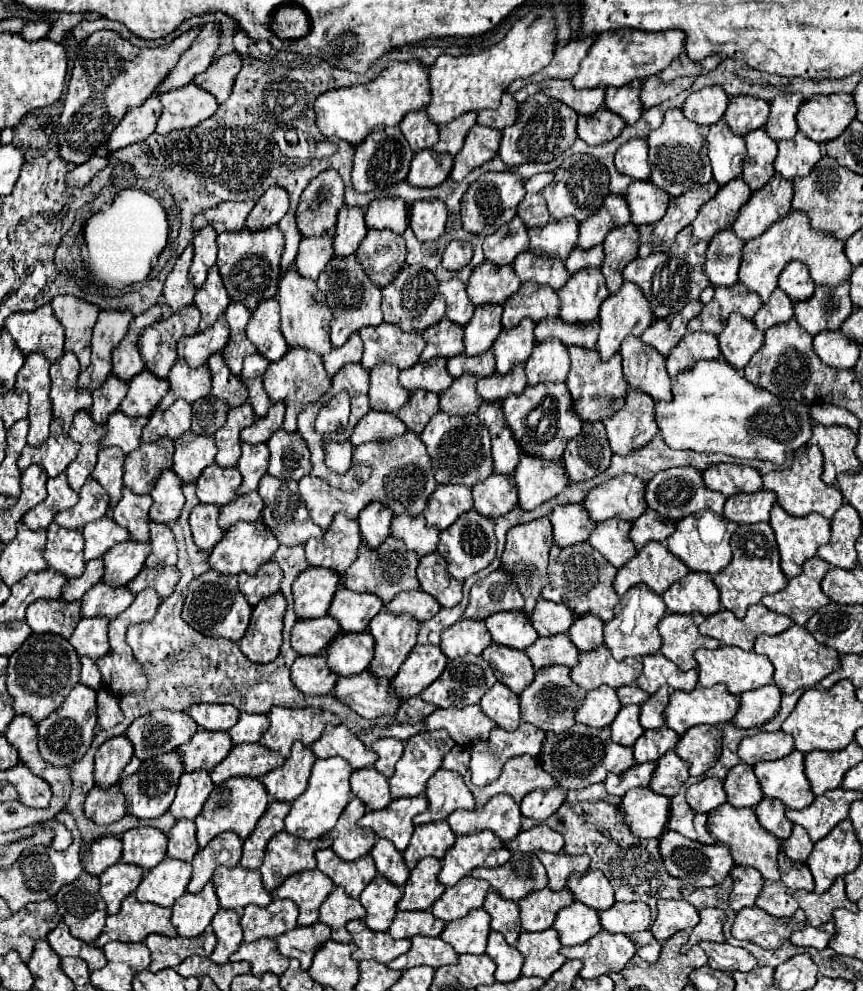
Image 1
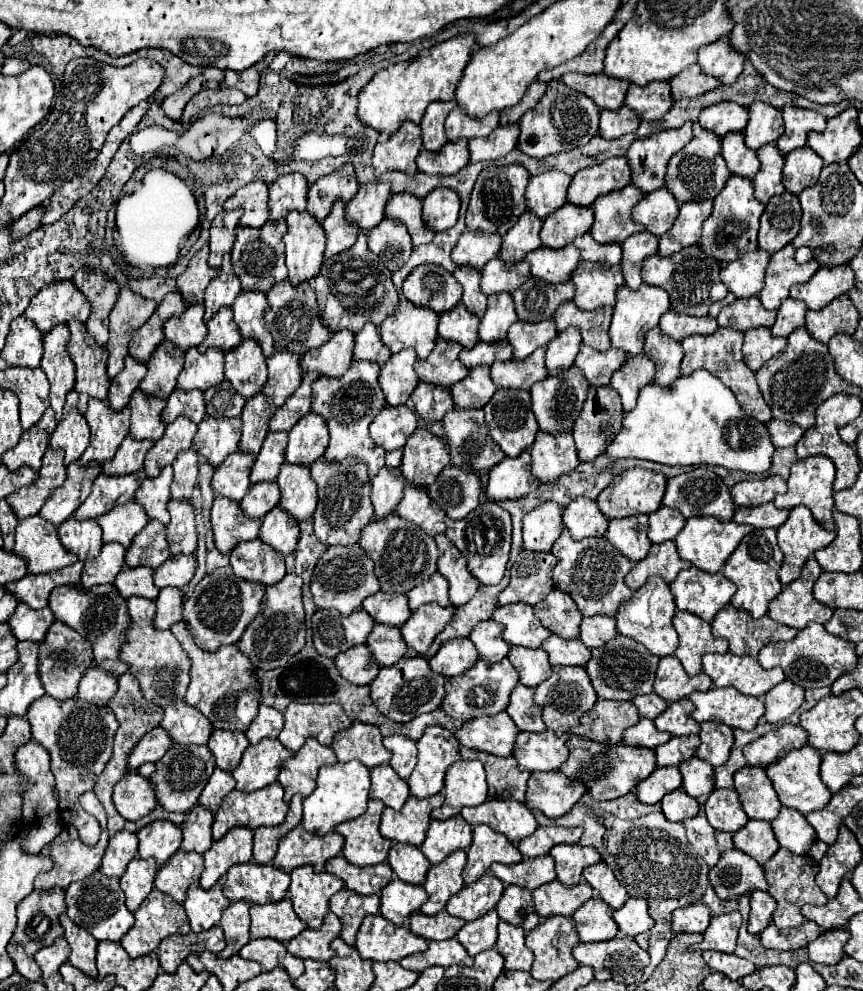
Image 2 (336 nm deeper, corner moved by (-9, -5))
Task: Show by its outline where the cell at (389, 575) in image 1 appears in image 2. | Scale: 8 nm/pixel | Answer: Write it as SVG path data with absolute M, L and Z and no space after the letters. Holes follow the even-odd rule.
M390 514L390 518L382 520L372 520L368 526L364 526L360 546L366 550L368 558L374 560L382 590L390 594L406 594L416 584L428 580L434 574L436 562L440 558L440 550L434 538L420 530L416 524L402 520L398 514Z

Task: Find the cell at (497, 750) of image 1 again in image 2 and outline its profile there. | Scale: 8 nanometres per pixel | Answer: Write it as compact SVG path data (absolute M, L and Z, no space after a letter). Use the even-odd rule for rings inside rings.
M552 730L542 734L538 732L520 732L514 744L514 758L518 760L520 770L528 772L550 772L558 770L566 758L568 734L556 736Z

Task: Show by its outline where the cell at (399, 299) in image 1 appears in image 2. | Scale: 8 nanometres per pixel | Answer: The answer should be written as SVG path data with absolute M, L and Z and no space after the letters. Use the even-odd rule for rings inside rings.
M422 264L404 280L402 294L420 308L430 308L436 314L452 310L460 298L460 284L450 272L436 264Z

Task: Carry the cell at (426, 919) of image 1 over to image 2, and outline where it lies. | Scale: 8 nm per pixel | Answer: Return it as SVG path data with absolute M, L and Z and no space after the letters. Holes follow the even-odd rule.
M446 910L438 912L436 916L426 916L422 912L410 914L410 930L418 936L424 936L426 940L448 940L454 938L456 932L464 926L466 922L450 916Z

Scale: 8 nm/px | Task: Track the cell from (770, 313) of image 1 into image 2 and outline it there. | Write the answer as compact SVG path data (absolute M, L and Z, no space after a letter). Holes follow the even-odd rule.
M786 298L778 308L778 318L772 326L772 334L774 336L790 336L796 328L802 328L806 310L808 308L804 306L804 302Z

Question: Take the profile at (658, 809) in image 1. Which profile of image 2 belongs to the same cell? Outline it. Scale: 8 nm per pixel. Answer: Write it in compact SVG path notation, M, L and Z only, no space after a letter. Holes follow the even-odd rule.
M682 788L666 794L662 800L662 812L670 822L682 822L686 818L692 818L698 814L698 810L700 810L700 806L698 806L696 798L684 794Z

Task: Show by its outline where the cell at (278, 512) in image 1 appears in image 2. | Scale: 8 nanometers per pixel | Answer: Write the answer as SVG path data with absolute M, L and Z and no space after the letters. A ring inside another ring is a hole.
M284 464L278 474L278 486L282 492L280 506L296 520L312 518L318 502L316 482L310 476L310 468L300 464Z

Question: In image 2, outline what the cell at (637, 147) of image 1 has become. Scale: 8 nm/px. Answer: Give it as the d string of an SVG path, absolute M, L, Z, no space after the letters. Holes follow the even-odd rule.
M688 120L682 128L660 130L650 138L634 140L628 150L634 186L638 186L644 194L662 188L668 160L692 138L692 122Z

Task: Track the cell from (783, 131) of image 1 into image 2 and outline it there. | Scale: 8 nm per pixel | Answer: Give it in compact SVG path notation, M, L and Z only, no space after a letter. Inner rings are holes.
M784 106L782 108L784 118L784 134L778 138L778 148L782 154L788 154L796 148L806 146L808 132L822 132L826 128L826 118L818 112L796 108L796 106Z

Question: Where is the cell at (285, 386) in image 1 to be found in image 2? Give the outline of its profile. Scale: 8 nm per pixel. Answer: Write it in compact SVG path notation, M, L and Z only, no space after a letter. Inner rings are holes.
M338 330L324 346L308 350L308 354L302 356L300 366L304 372L318 372L324 376L338 378L352 364L354 344L354 334L350 330Z

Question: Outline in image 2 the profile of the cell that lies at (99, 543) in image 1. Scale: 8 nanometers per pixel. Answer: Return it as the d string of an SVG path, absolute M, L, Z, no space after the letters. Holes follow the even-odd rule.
M130 500L102 514L98 518L98 524L104 530L104 542L118 542L128 548L132 538L148 524L148 516L138 502Z

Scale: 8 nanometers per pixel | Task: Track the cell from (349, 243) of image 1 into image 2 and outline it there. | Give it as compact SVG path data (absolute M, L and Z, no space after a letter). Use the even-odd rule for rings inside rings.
M370 182L360 186L356 196L346 204L346 218L362 232L368 232L384 218L384 206L390 198L390 186L386 182Z

